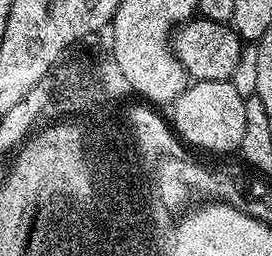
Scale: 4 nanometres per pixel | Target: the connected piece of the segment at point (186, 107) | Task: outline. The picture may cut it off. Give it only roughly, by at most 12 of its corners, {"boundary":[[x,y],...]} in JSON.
{"boundary":[[231,81],[188,82],[170,111],[188,148],[238,152],[245,98]]}

